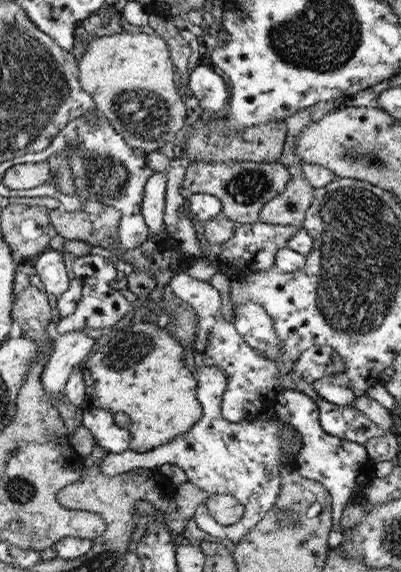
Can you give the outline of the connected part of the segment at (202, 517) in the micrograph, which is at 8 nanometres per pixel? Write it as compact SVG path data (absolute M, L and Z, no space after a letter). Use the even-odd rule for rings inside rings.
M217 367L195 368L194 374L199 381L200 404L203 405L204 415L196 426L180 438L155 449L139 453L131 449L119 453L108 453L101 461L101 469L105 475L125 473L139 468L158 470L164 463L178 465L187 474L189 482L205 491L208 496L228 494L237 499L244 508L243 515L231 525L221 524L208 511L206 503L201 504L194 513L195 521L209 538L229 539L239 543L248 533L275 508L279 498L279 469L285 465L293 465L296 455L303 449L304 440L293 425L285 423L276 417L269 420L243 420L233 423L221 415L227 377ZM285 427L295 431L294 441L281 438Z

